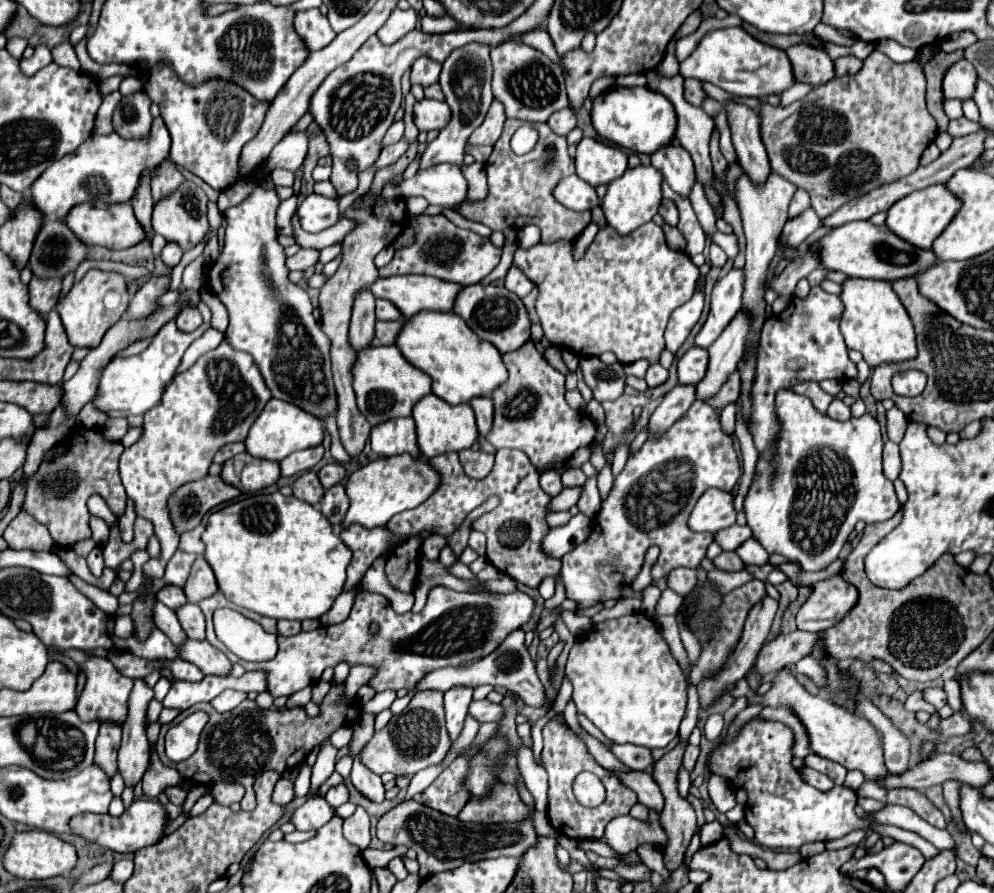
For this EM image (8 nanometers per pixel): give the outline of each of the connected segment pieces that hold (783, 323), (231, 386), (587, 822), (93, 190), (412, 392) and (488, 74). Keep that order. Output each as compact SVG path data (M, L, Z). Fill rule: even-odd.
M820 286L810 288L806 300L792 298L788 308L766 320L762 330L762 344L758 346L756 376L750 392L750 434L760 456L778 440L778 414L776 414L776 392L792 388L798 382L806 380L852 380L858 376L856 364L848 358L848 348L838 328L842 314L842 302L834 294L826 294Z
M224 340L216 350L200 356L194 366L176 374L160 406L146 412L142 438L120 456L120 476L128 498L134 502L136 516L152 520L162 546L162 556L158 560L150 558L144 564L146 576L162 578L164 566L180 542L180 534L168 512L170 496L182 484L208 476L214 454L224 444L244 442L250 426L270 398L270 390L252 362L252 356L232 350Z
M550 720L546 726L544 726L544 750L542 750L542 766L546 768L548 772L548 778L550 778L550 790L548 790L548 818L550 818L550 824L554 826L556 832L560 834L566 834L568 838L576 838L576 840L586 840L586 838L600 838L604 834L604 828L606 824L616 818L616 816L622 816L622 814L628 814L630 808L638 802L636 800L636 794L622 786L618 782L616 776L610 776L608 770L604 770L592 756L590 752L586 750L586 744L570 730L570 728L564 728L564 724L558 724L556 720ZM582 770L588 770L592 774L596 774L604 788L606 788L606 800L598 806L598 808L584 808L580 806L580 802L574 798L572 794L572 782L574 782L574 776L580 774Z
M161 116L154 118L152 134L148 140L124 140L118 138L116 132L106 136L92 134L90 140L80 144L70 156L64 156L62 160L56 160L50 168L46 168L46 172L30 188L30 202L40 214L48 218L66 218L66 214L82 202L128 202L138 186L142 172L144 170L152 172L158 164L162 164L162 160L168 158L168 154L170 154L170 134Z
M378 346L364 350L354 364L354 392L360 412L370 426L394 420L400 416L412 416L414 404L432 392L432 380L422 370L414 368L396 346Z
M468 44L464 48L454 50L446 64L442 64L440 72L440 86L446 96L446 102L452 110L452 120L450 124L438 134L434 142L426 146L426 152L420 158L420 168L426 170L430 166L442 164L442 162L454 162L462 166L464 158L464 146L468 136L482 124L490 104L492 104L492 92L490 92L490 80L492 80L492 64L490 64L490 48L480 46L480 44Z

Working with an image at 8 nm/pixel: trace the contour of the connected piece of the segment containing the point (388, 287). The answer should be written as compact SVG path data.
M410 274L410 276L390 276L390 278L378 278L372 286L372 294L376 298L384 298L390 300L398 306L398 310L402 312L404 320L410 320L412 316L416 316L422 310L434 310L434 312L452 312L454 308L454 300L458 296L458 292L464 286L460 284L450 284L432 276L422 276L422 274Z

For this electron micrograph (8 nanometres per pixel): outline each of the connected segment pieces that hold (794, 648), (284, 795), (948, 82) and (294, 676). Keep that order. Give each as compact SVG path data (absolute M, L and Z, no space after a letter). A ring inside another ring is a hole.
M802 630L780 634L772 642L762 646L754 664L754 672L764 676L770 672L778 672L786 664L794 666L802 656L810 654L814 642L816 642L816 634L802 632Z
M280 778L278 784L274 786L274 792L272 792L272 800L274 804L288 804L292 798L294 798L294 790L292 790L292 782L288 778Z
M962 58L960 62L956 62L944 76L942 82L942 90L946 98L960 98L960 100L968 100L974 96L974 88L978 82L978 74L974 72L972 64Z
M436 586L430 590L428 602L420 614L396 614L382 594L360 590L354 598L350 616L344 622L334 626L320 626L312 632L300 632L298 636L278 636L278 654L272 660L258 664L238 658L216 638L212 614L218 608L226 608L226 604L230 602L222 596L222 592L216 592L214 596L200 602L200 608L206 616L206 640L222 650L230 662L238 662L246 670L266 670L268 692L274 698L290 696L306 688L306 684L318 682L324 668L336 666L342 660L350 662L350 666L378 666L378 674L368 682L376 688L376 692L382 692L386 688L414 690L426 674L438 668L470 666L482 660L484 656L488 656L488 652L494 652L510 632L528 624L534 612L534 600L520 590L512 594L482 596L482 592L456 592L444 586ZM370 622L376 622L380 626L378 636L370 636Z

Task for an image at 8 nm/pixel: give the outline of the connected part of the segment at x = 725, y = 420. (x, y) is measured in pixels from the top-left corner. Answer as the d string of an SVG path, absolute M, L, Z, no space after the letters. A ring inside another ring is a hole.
M728 404L724 410L722 410L722 426L724 426L724 432L730 432L734 434L734 414L736 414L736 406L734 404Z

